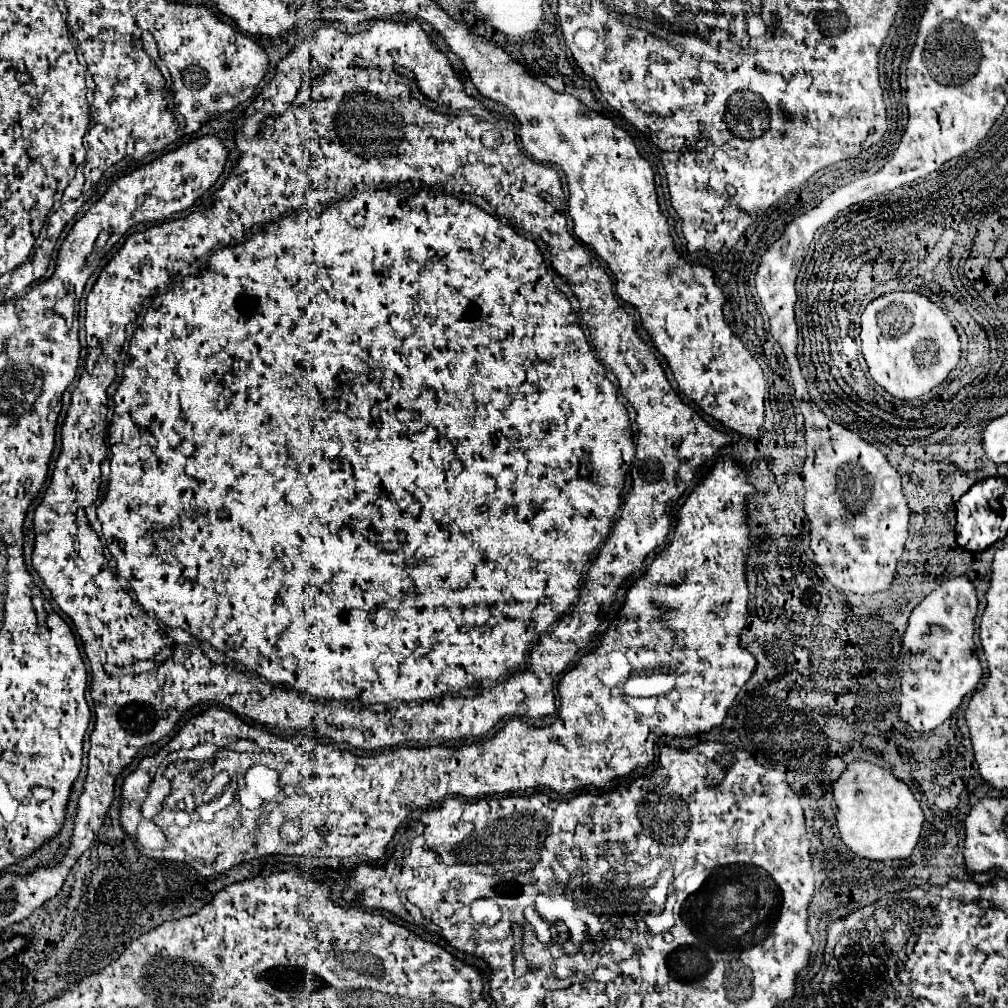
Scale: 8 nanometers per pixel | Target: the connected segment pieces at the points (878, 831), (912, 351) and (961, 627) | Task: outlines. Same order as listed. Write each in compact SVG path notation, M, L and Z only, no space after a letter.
M855 760L831 784L831 790L837 808L837 828L851 852L867 860L897 860L911 856L923 828L923 812L905 782L871 762Z
M891 292L871 300L861 316L861 348L871 378L903 400L925 396L947 380L961 354L959 336L947 314L919 292Z
M965 576L943 582L925 596L911 612L909 626L901 638L901 660L897 660L897 676L901 678L899 720L915 732L931 732L941 726L961 704L965 694L977 688L983 676L977 660L973 634L977 616L977 594L973 582Z

